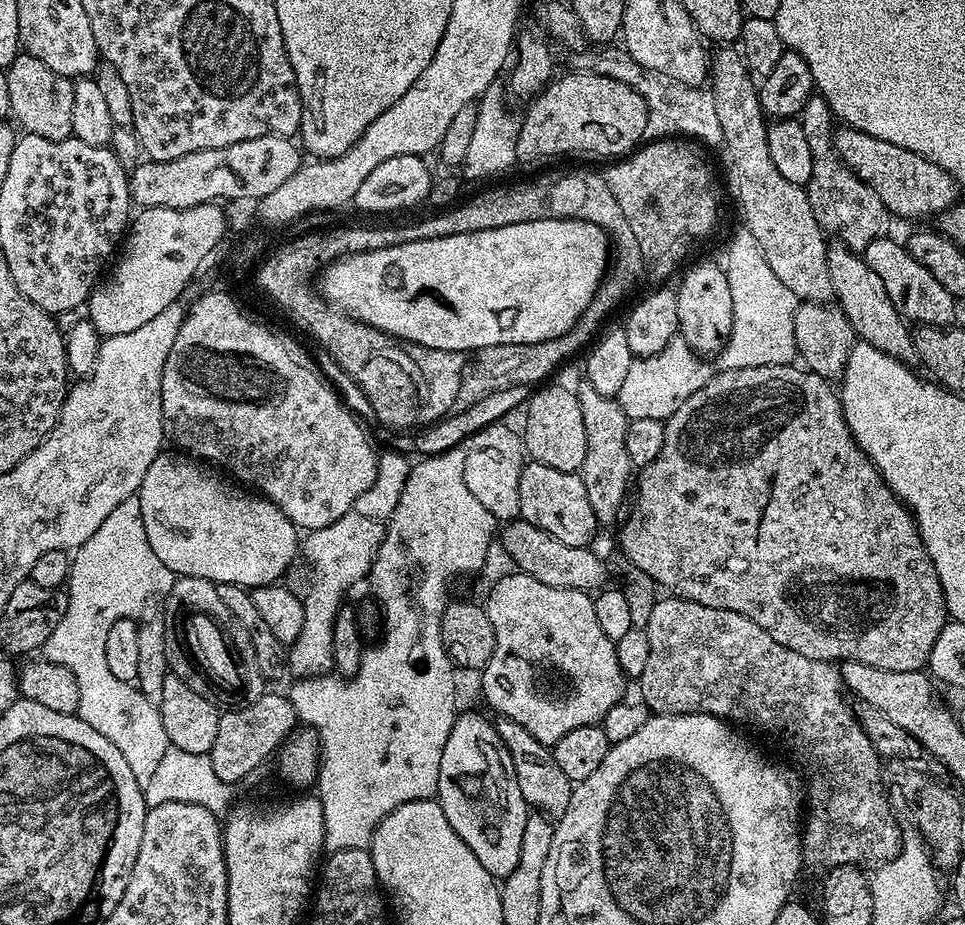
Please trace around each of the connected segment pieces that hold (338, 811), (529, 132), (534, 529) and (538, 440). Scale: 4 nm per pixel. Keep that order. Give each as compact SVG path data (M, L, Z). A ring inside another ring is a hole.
M458 447L452 448L448 452L442 452L439 456L425 456L417 459L411 465L405 489L402 490L401 497L398 499L397 508L386 520L382 546L378 550L376 560L366 577L367 583L372 583L372 592L376 595L377 602L380 603L381 614L384 615L384 637L381 638L380 645L377 648L368 646L363 649L361 665L358 666L358 672L353 677L344 679L337 674L310 676L297 679L296 685L290 690L287 689L286 695L288 701L294 706L297 721L311 727L312 731L316 733L320 746L320 766L315 787L320 788L318 799L324 815L324 846L329 853L368 848L371 845L374 830L382 822L382 818L386 818L386 814L390 814L395 808L406 802L431 800L438 790L438 766L442 766L442 750L446 750L446 738L450 738L450 730L458 715L455 696L455 674L457 675L457 673L454 671L454 665L448 652L442 646L442 630L440 629L440 619L446 603L444 595L448 592L448 583L455 576L468 576L471 572L478 571L487 562L488 551L491 550L492 544L494 548L494 537L498 532L498 521L494 514L490 514L490 511L486 510L486 507L482 506L466 488L466 481L463 477L463 458L464 448Z
M575 70L559 76L536 93L529 103L533 104L524 112L524 120L519 121L517 165L544 170L551 160L563 156L608 162L629 155L645 139L650 113L643 98L626 82Z
M519 518L505 528L508 529L505 532L503 529L498 536L499 547L501 544L505 554L516 563L513 565L530 578L538 578L538 582L546 582L546 586L586 593L603 589L609 583L608 568L592 553L591 547L566 546L566 542L558 542L558 538L546 534L546 530L538 530L538 526Z
M551 384L537 387L526 401L522 429L524 450L529 461L554 466L554 470L579 473L586 458L586 425L582 422L582 406L573 389Z

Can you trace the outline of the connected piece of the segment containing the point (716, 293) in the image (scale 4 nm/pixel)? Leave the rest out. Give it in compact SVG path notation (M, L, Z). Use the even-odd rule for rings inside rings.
M694 260L683 269L680 285L674 288L678 302L678 336L697 356L709 358L715 352L723 353L728 342L734 322L734 298L730 298L728 273L721 265L719 268L712 260Z

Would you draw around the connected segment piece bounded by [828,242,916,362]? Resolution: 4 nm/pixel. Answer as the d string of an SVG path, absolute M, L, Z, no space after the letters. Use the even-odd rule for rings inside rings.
M839 242L828 244L828 265L830 266L830 286L835 303L846 314L850 326L863 343L882 350L896 360L912 362L916 360L916 347L912 341L913 329L903 316L898 314L894 302L886 294L886 286L874 270L865 262L863 255L857 254Z

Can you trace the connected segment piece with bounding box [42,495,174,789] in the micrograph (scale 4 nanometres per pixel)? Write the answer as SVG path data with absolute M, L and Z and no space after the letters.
M139 495L126 498L118 506L114 506L113 512L106 517L106 522L82 542L82 546L71 553L72 569L68 572L66 591L68 594L68 609L62 614L62 622L54 626L54 634L46 638L42 649L43 659L66 666L70 674L78 682L78 696L80 698L81 720L90 726L99 728L105 738L110 738L118 750L122 750L122 758L130 765L130 771L134 773L134 782L142 789L148 787L154 770L161 762L162 756L170 747L166 738L166 726L162 726L160 709L150 702L140 692L135 683L119 680L110 674L110 666L106 666L106 633L110 626L119 620L131 620L139 617L145 611L148 599L160 591L166 594L172 589L174 573L166 566L158 562L158 554L150 547L150 538L146 538L146 526L142 526L142 506Z

